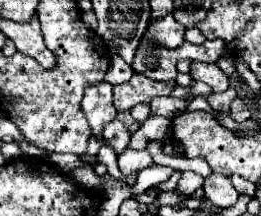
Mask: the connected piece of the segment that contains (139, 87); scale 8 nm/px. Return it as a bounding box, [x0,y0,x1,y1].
[114,73,176,113]

